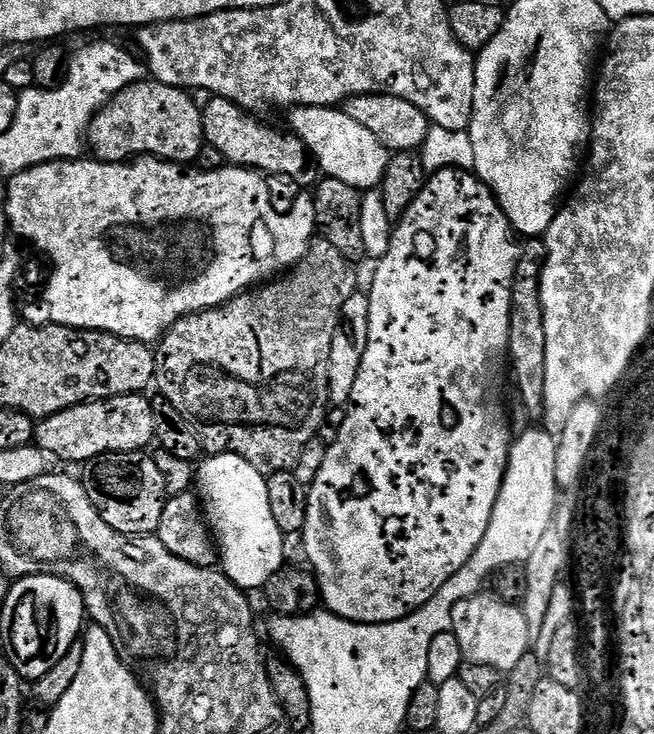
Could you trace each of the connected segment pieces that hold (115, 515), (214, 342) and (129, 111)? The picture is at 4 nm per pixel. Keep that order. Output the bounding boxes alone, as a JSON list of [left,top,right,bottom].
[[82,451,168,538],[154,238,358,474],[86,78,204,166]]

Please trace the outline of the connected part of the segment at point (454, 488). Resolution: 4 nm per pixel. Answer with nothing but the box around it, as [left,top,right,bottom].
[302,168,517,624]

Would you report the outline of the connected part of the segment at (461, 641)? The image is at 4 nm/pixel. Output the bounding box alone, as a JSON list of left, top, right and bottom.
[452,594,530,674]

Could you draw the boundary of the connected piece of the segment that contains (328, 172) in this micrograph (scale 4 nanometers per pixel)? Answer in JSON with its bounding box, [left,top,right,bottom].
[287,107,390,190]

